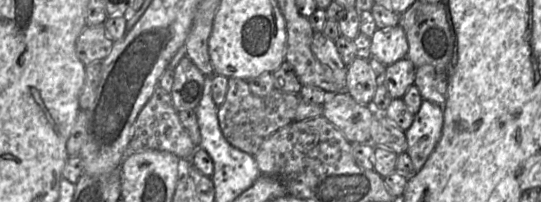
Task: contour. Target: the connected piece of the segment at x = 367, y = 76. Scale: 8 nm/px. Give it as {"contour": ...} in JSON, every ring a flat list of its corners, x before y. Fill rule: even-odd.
{"contour":[[357,57,347,68,347,92,361,105,371,105,377,84,368,60]]}

